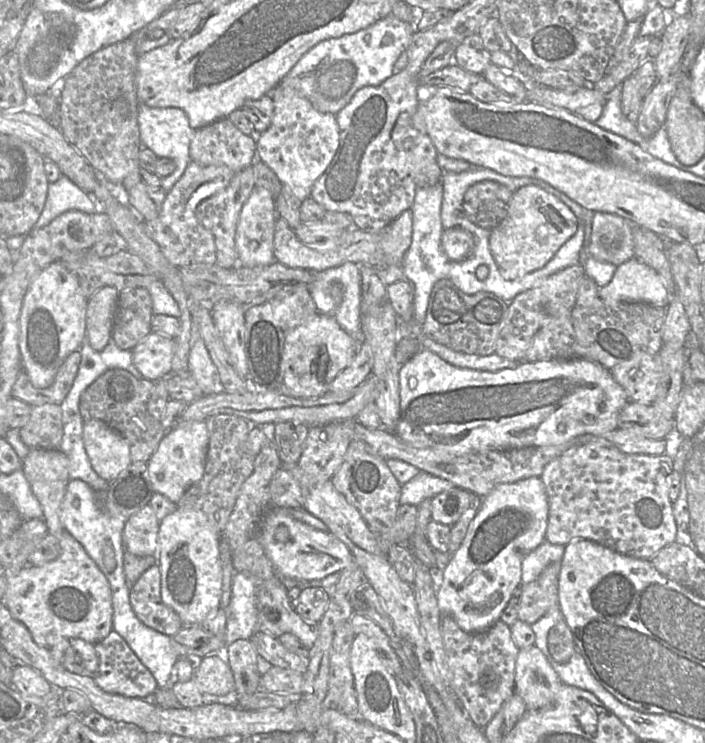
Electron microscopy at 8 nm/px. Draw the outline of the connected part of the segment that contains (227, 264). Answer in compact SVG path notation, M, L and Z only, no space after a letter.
M251 165L235 172L226 188L204 199L196 208L195 214L197 219L214 236L216 263L223 268L231 268L238 264L238 254L235 245L237 224L241 209L248 200L254 187L254 167Z

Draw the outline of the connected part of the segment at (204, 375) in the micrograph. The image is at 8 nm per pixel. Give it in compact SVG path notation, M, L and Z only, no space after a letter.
M200 336L192 345L188 366L190 376L195 379L203 395L222 391L221 388L216 388L217 369Z

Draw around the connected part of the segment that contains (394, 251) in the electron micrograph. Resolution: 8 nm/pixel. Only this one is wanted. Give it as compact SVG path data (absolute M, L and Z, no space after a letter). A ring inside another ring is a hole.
M411 209L401 213L382 232L381 248L387 266L400 265L411 245L413 220Z

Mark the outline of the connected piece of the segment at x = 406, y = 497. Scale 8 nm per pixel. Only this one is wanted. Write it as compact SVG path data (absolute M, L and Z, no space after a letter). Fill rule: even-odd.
M420 472L401 487L400 504L420 505L427 498L451 489L454 485L440 477Z

